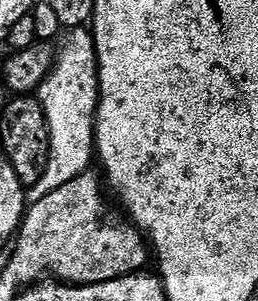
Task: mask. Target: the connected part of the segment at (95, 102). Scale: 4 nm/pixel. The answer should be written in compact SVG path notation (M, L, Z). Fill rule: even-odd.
M90 29L67 30L67 43L58 51L54 67L37 91L47 117L51 137L49 164L45 176L30 187L32 199L44 198L77 176L88 173L95 154L95 113L99 107L99 61L95 55L95 36Z

